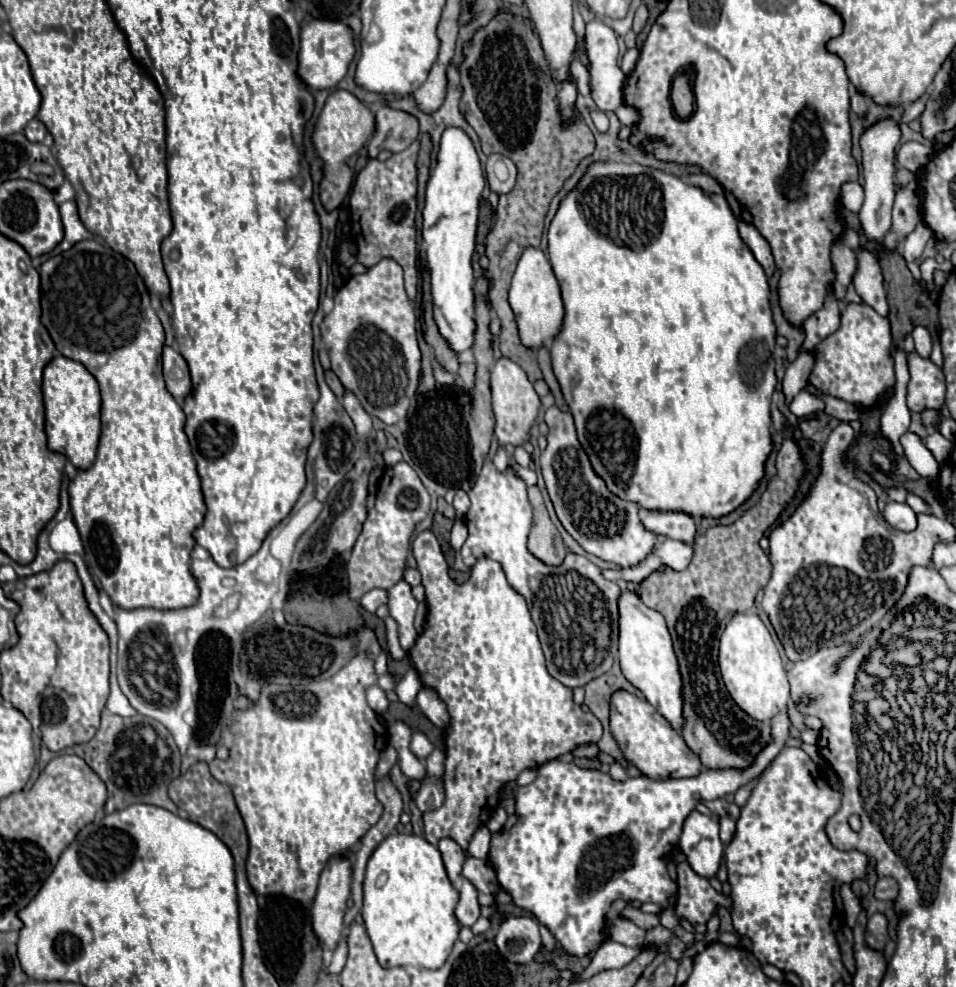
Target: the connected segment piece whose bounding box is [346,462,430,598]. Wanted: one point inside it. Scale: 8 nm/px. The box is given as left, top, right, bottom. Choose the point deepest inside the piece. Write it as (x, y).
(378, 560)

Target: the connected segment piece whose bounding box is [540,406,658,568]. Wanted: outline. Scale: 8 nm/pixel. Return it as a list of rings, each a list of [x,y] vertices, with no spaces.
[[[552,406],[546,410],[546,424],[550,432],[546,436],[548,446],[540,454],[540,470],[562,526],[588,554],[608,564],[616,564],[620,568],[640,564],[658,544],[656,534],[646,530],[640,522],[642,508],[636,502],[612,494],[606,482],[594,472],[584,448],[578,442],[570,412],[562,412]]]

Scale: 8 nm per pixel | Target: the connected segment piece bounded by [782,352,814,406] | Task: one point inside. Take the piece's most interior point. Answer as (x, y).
(796, 378)

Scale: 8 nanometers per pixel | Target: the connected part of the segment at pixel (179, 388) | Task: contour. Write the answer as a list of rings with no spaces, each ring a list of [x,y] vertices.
[[[164,346],[164,352],[162,352],[162,372],[164,372],[164,380],[166,380],[168,392],[178,402],[182,402],[184,396],[192,388],[190,372],[188,372],[188,364],[182,358],[182,354],[178,350],[174,350],[172,346]]]

